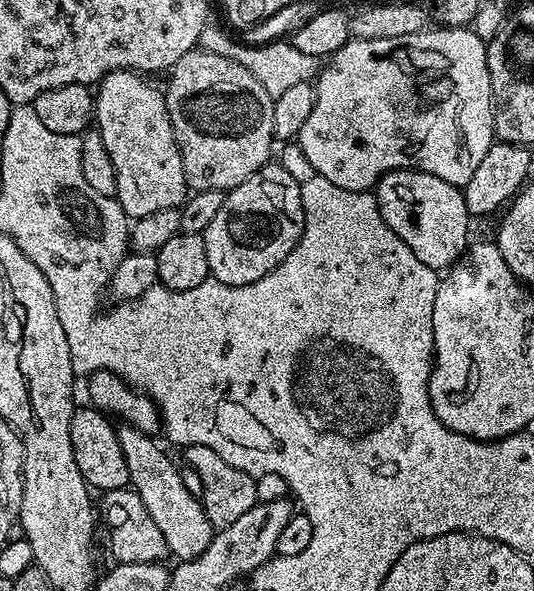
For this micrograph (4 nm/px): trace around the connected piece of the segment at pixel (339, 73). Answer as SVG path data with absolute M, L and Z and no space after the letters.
M431 27L423 28L421 33L413 33L412 35L396 35L396 39L364 39L359 41L351 39L347 41L344 47L340 47L340 51L336 51L330 58L321 66L314 86L314 105L308 111L308 119L304 119L304 127L300 127L296 142L300 147L300 151L304 153L304 158L308 159L314 168L315 174L324 179L329 179L330 182L336 183L336 187L344 187L344 191L356 191L357 193L365 193L373 190L377 186L378 181L388 171L393 169L418 169L422 173L428 175L436 175L436 179L444 179L444 183L452 183L459 187L465 187L468 179L472 179L472 174L476 172L476 167L480 167L480 162L484 159L484 155L488 155L491 145L495 144L496 138L494 135L494 98L490 95L490 76L488 75L488 59L486 58L487 42L480 39L480 35L476 35L473 28L470 27L437 27L438 29L430 29Z

